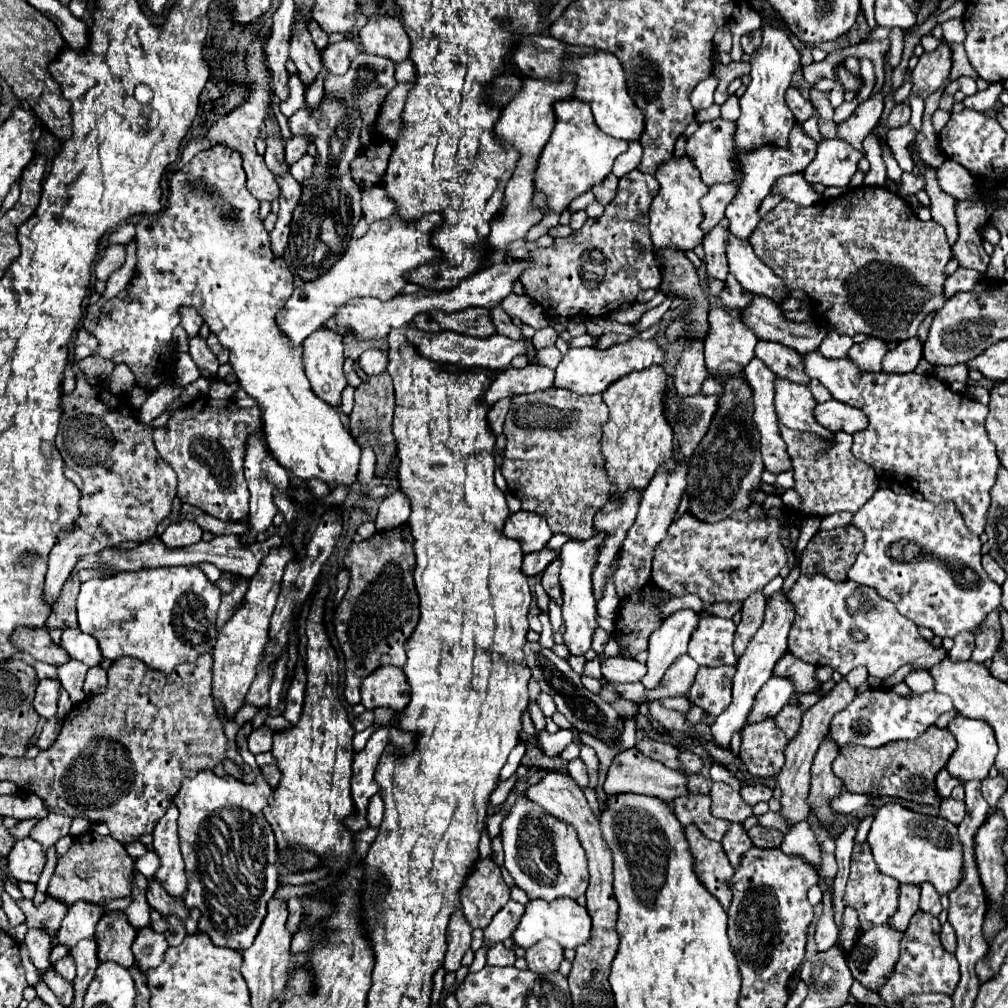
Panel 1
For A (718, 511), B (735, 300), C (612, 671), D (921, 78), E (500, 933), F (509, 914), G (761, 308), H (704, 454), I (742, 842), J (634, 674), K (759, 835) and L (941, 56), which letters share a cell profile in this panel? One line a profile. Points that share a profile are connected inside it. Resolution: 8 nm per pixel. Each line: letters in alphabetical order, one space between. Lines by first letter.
A H
B
C J
D L
E F
G
I
K

